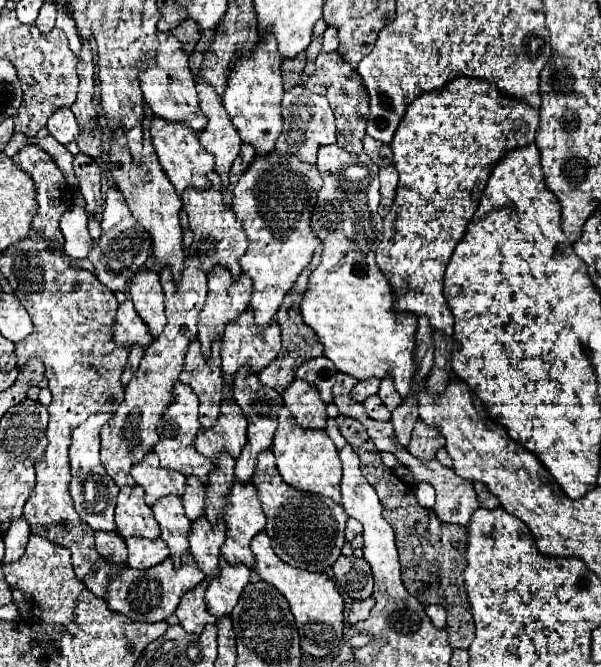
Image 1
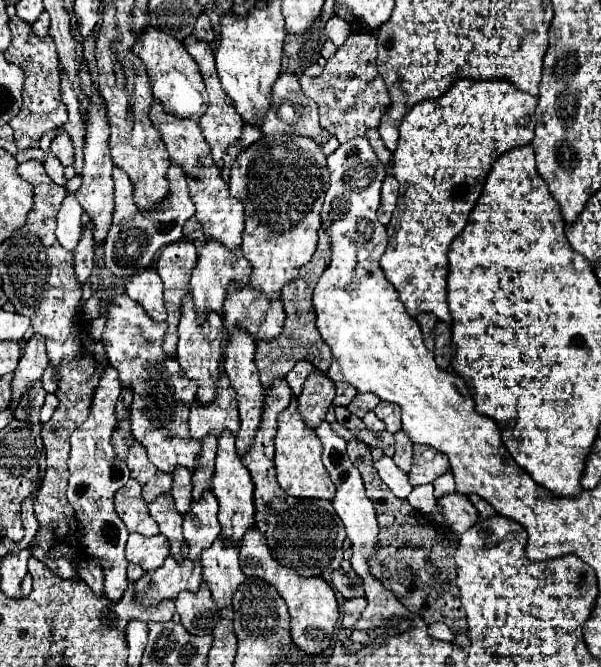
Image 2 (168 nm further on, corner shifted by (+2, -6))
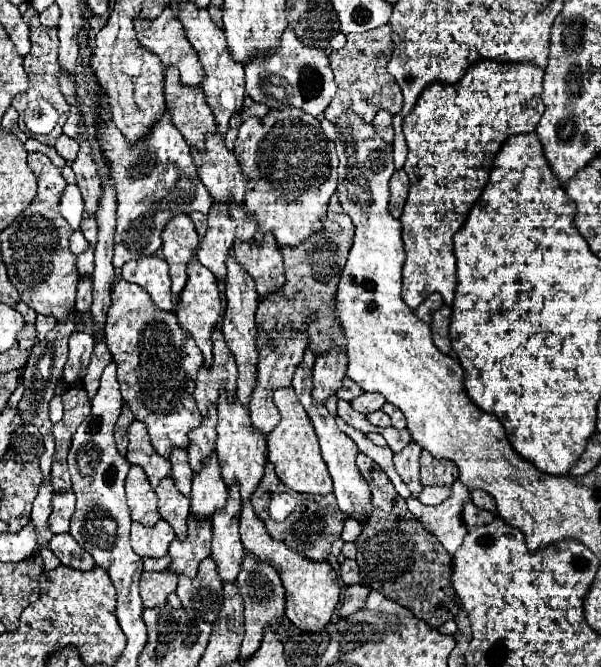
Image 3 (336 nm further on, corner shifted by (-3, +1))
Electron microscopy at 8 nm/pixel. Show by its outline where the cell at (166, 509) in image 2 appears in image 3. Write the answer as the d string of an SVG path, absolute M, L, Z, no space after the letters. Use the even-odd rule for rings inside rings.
M165 477L157 485L155 493L157 493L157 505L159 505L161 519L165 519L167 523L173 525L179 541L185 541L185 537L187 537L187 517L189 517L189 497L183 497L177 491L171 477Z

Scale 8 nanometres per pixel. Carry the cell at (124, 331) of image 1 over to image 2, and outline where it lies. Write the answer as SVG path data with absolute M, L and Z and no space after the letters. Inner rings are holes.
M126 292L114 296L106 306L106 328L102 334L102 344L110 366L118 370L120 384L130 388L134 394L130 406L130 428L136 440L148 450L150 462L172 474L176 466L194 468L196 456L200 454L200 442L190 436L188 430L188 412L196 398L196 380L180 376L182 368L176 358L168 356L162 350L166 334L164 322L154 322L146 310L128 298Z

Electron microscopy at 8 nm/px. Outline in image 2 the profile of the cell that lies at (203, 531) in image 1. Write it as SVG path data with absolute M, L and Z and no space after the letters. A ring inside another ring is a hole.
M204 490L200 500L190 504L188 514L184 514L184 538L190 546L190 558L198 560L200 552L212 544L220 534L218 522L218 500L212 490Z

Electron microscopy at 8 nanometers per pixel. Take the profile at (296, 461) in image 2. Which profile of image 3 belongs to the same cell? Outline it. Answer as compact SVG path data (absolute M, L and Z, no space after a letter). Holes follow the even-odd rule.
M293 387L277 389L277 393L273 395L273 401L281 413L281 421L273 429L273 433L267 437L267 449L269 449L269 461L275 465L277 477L289 489L299 493L319 493L319 495L331 493L333 483L331 483L329 471L325 469L325 461L317 445L317 435L313 433L309 415L305 413L305 409L301 409L301 403L297 401Z

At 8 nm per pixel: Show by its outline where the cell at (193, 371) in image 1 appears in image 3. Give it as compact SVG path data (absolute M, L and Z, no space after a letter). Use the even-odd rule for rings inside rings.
M191 259L189 261L189 279L187 279L187 285L179 297L179 309L175 311L177 313L177 319L179 319L179 325L185 333L189 333L189 337L195 339L197 347L201 349L203 353L203 359L205 359L205 367L209 369L209 361L213 357L211 349L211 335L213 335L213 329L219 325L219 319L221 319L221 299L219 299L219 289L217 289L217 281L213 277L213 273L209 273L209 269L205 269L199 261Z

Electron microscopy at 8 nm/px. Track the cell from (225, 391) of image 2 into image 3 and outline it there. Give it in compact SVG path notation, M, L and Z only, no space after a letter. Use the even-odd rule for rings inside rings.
M221 329L213 331L213 365L211 369L203 367L195 379L195 401L201 415L207 413L209 405L217 405L221 391L227 391L227 397L235 397L237 391L237 365L233 353L227 349Z

